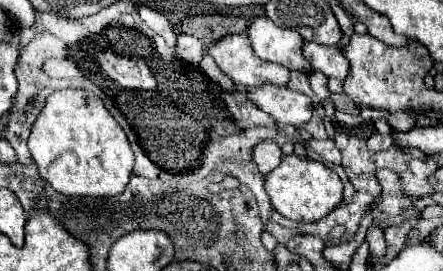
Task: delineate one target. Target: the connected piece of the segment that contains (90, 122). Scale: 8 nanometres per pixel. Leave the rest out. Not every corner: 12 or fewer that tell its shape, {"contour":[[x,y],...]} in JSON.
{"contour":[[59,90],[29,136],[65,196],[117,196],[135,162],[93,92]]}

